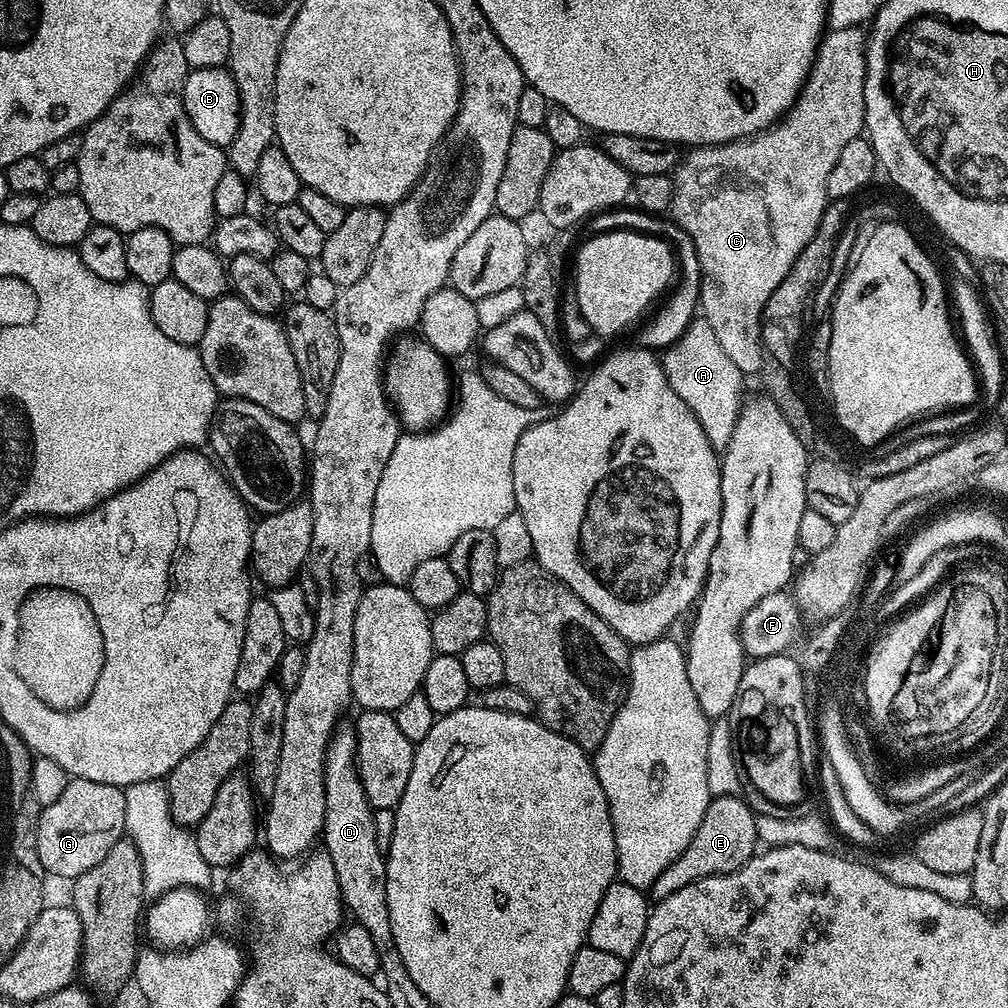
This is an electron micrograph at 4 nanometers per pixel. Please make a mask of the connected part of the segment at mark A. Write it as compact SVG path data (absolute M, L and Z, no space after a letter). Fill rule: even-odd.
M702 318L692 320L682 335L670 347L663 349L662 363L674 394L678 394L678 398L690 406L702 430L706 430L706 438L713 448L724 449L734 434L738 414L746 400L745 377L738 366L734 366L734 360L726 354L726 350L722 350L710 322Z

